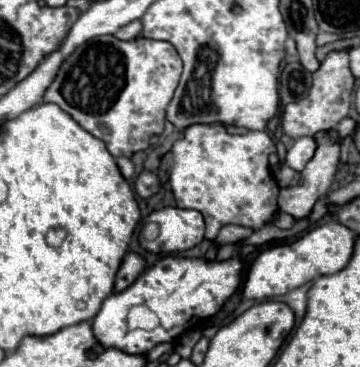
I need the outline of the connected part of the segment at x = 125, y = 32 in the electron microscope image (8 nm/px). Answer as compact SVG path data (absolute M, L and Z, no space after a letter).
M135 19L135 21L131 21L131 23L127 23L125 27L121 27L117 33L115 33L115 37L117 39L135 39L137 35L139 35L139 31L141 31L141 21L139 19Z

